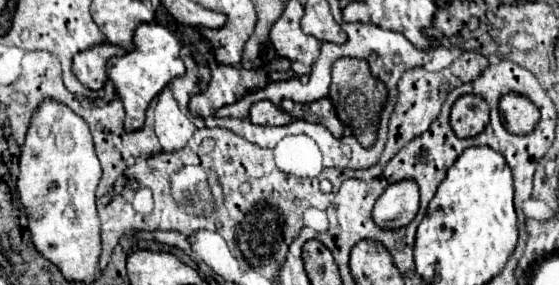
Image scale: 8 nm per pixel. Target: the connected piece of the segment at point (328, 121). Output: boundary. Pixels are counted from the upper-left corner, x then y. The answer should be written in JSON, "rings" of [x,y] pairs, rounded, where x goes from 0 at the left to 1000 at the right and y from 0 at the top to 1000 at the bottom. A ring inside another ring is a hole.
{"rings":[[[587,344],[555,358],[555,365],[530,365],[522,351],[508,351],[501,372],[522,414],[562,428],[562,435],[576,435],[580,449],[587,449],[594,463],[597,484],[612,477],[612,428],[605,421],[601,386],[597,386],[597,372],[594,372],[594,358]]]}

